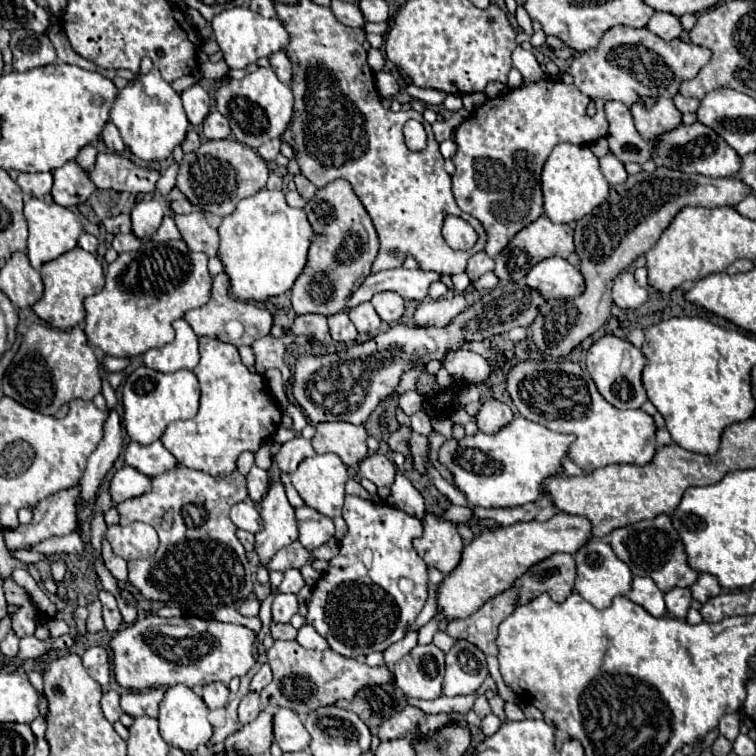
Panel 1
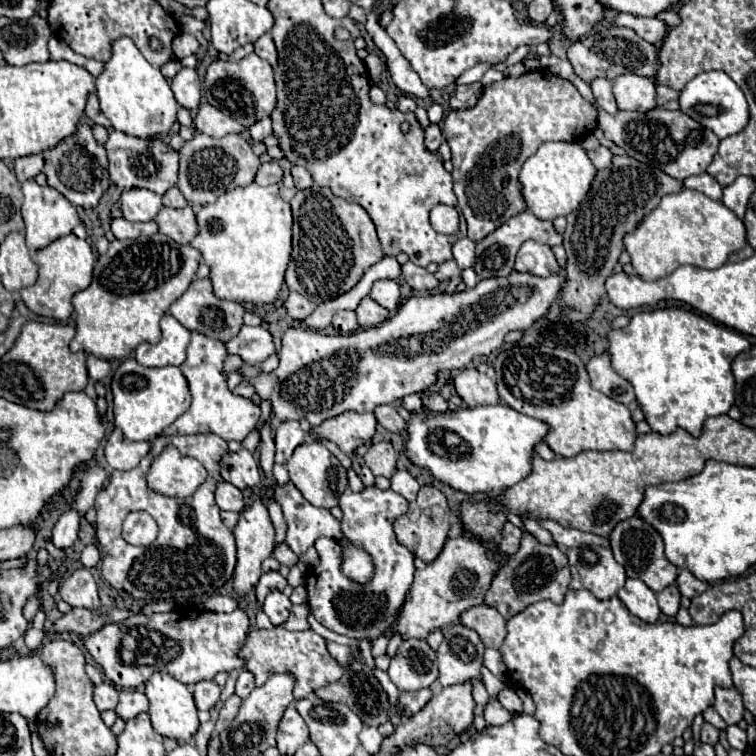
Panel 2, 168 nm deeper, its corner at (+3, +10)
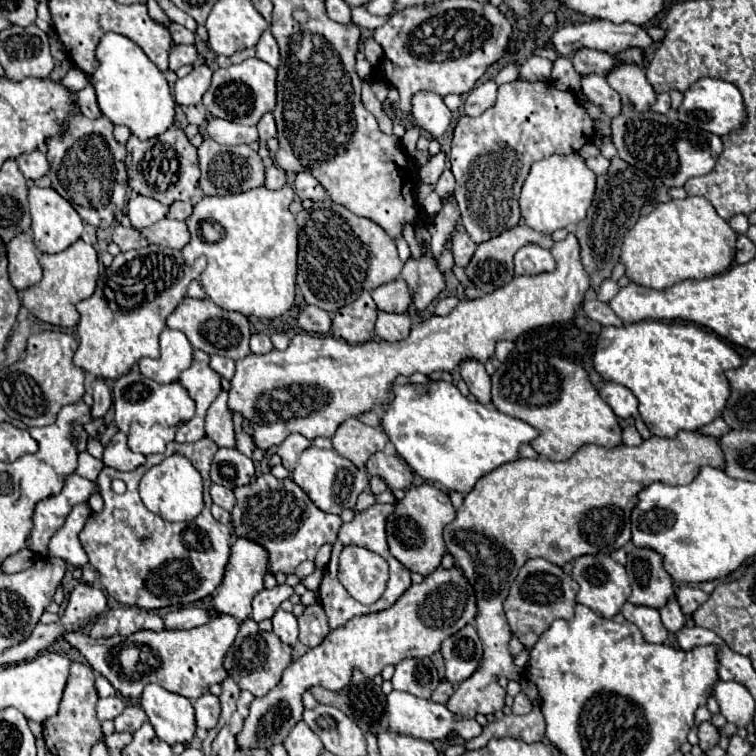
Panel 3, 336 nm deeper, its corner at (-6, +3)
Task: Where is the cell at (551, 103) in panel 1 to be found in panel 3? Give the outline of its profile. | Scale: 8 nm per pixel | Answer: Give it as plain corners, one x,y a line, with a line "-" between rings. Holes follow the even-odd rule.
515,80
499,86
499,96
495,106
485,110
481,116
461,116
457,120
453,142
451,142
451,172
457,180
455,200
461,212
461,222
475,244
499,236
501,232
519,224
519,192
529,174
533,162
543,160
551,154
573,154
579,152
587,142
595,138
593,120
581,108
579,100
571,92
561,92
549,82
523,82

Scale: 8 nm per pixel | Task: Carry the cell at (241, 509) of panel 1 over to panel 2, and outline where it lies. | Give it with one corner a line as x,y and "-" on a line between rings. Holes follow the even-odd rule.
220,483
216,489
216,503
222,511
242,511
244,509
244,495
232,483

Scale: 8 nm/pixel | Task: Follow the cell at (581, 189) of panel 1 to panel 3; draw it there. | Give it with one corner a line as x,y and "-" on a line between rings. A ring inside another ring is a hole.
555,154
531,166
531,172
519,196
521,218
525,220
527,226
531,226
541,234
551,234
559,228
571,228
585,218
593,194
595,194
595,174
587,168
585,160
579,154
567,156

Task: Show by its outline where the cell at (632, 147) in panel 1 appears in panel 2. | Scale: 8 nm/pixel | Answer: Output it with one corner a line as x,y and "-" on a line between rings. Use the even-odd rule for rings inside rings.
594,79
590,83
592,91
594,91
594,99
596,103
608,111
610,115
616,115
618,113
618,107
616,107
616,99
612,97
612,83
608,79

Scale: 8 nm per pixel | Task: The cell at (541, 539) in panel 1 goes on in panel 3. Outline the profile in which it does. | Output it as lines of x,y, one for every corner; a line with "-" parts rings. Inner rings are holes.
437,568
421,584
413,584
387,610
353,616
345,626
327,634
327,638
303,652
285,668
281,682
267,696
255,698
245,726
237,736
241,748
271,748
285,740
289,730
301,720
301,694
311,686
341,690
351,682
353,670
361,670
365,678
373,678
385,666
397,666
405,658
425,658
439,650
441,642
461,630
465,624
475,624
475,594
459,568

